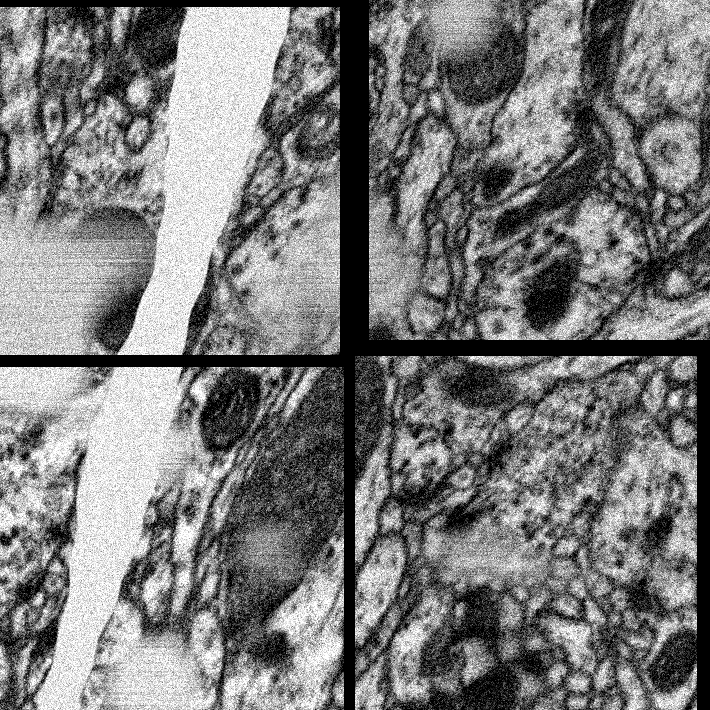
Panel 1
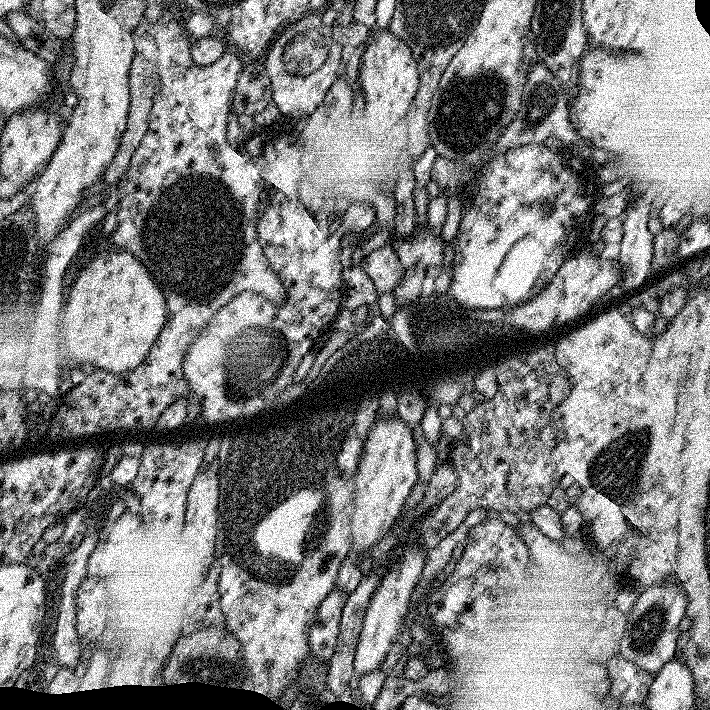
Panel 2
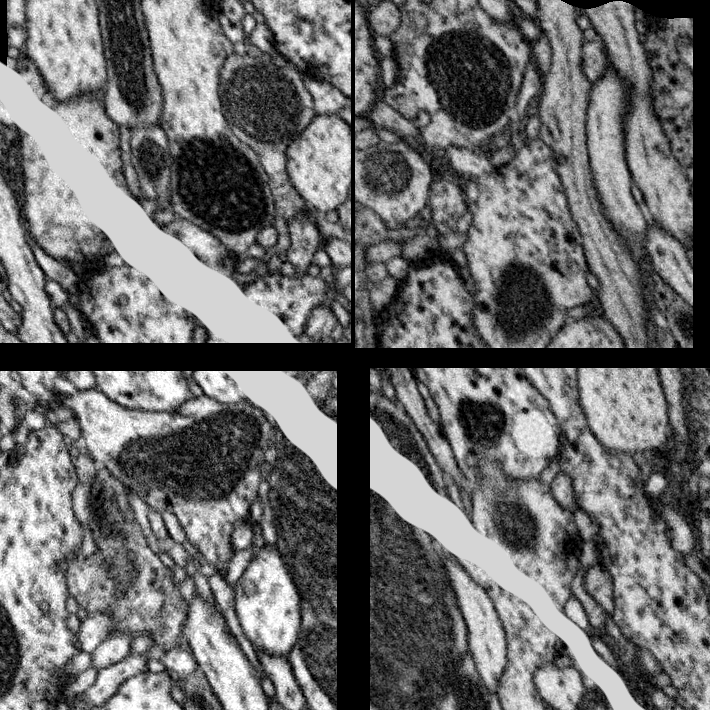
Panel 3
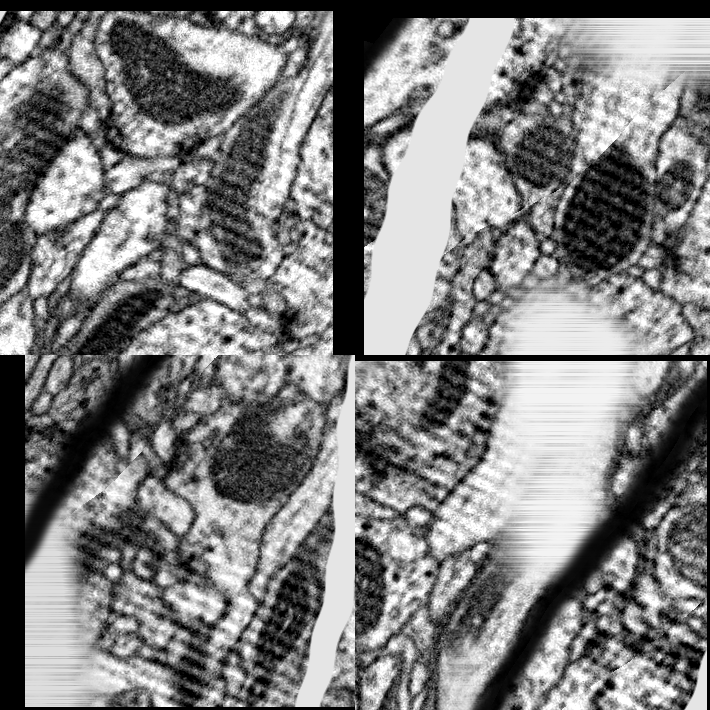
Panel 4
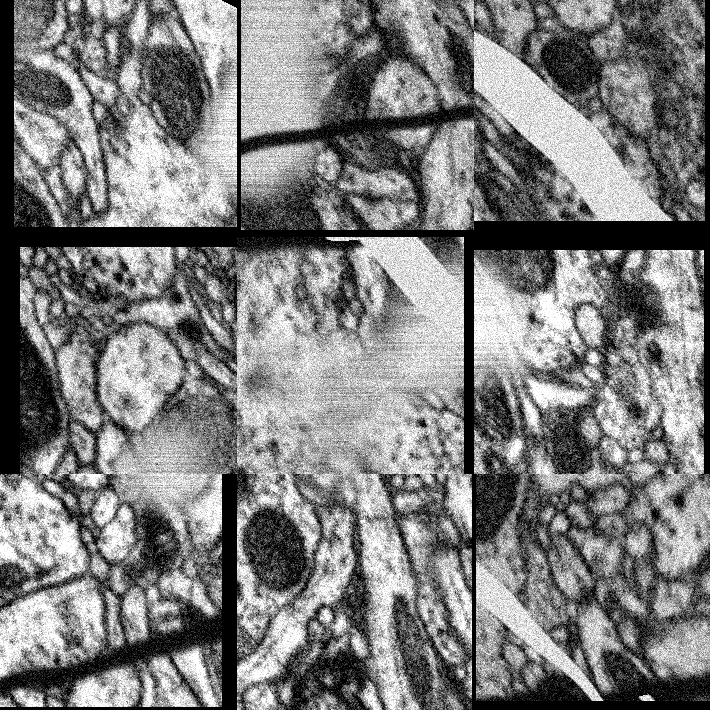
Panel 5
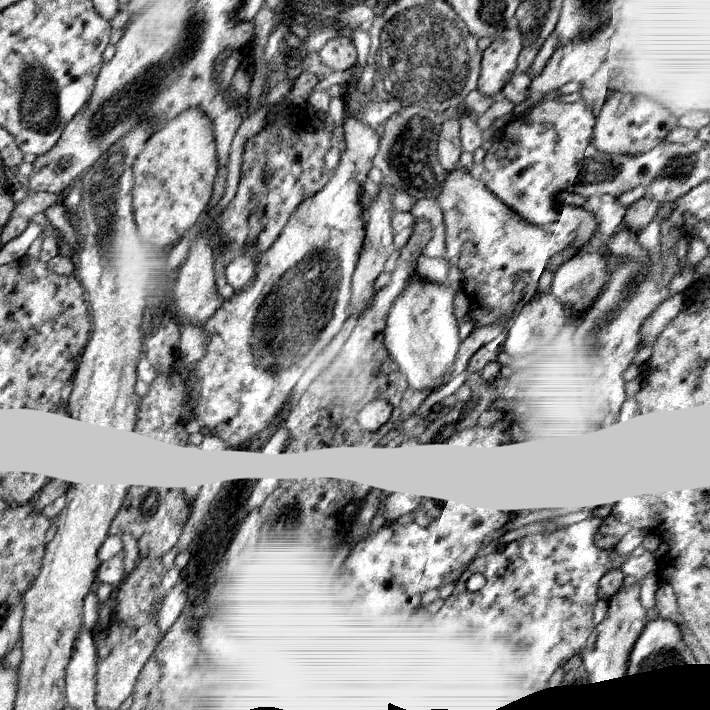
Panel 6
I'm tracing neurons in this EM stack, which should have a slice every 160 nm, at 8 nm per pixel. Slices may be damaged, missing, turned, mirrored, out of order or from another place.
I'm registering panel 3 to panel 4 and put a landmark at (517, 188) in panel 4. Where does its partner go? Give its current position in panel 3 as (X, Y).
(288, 139)

